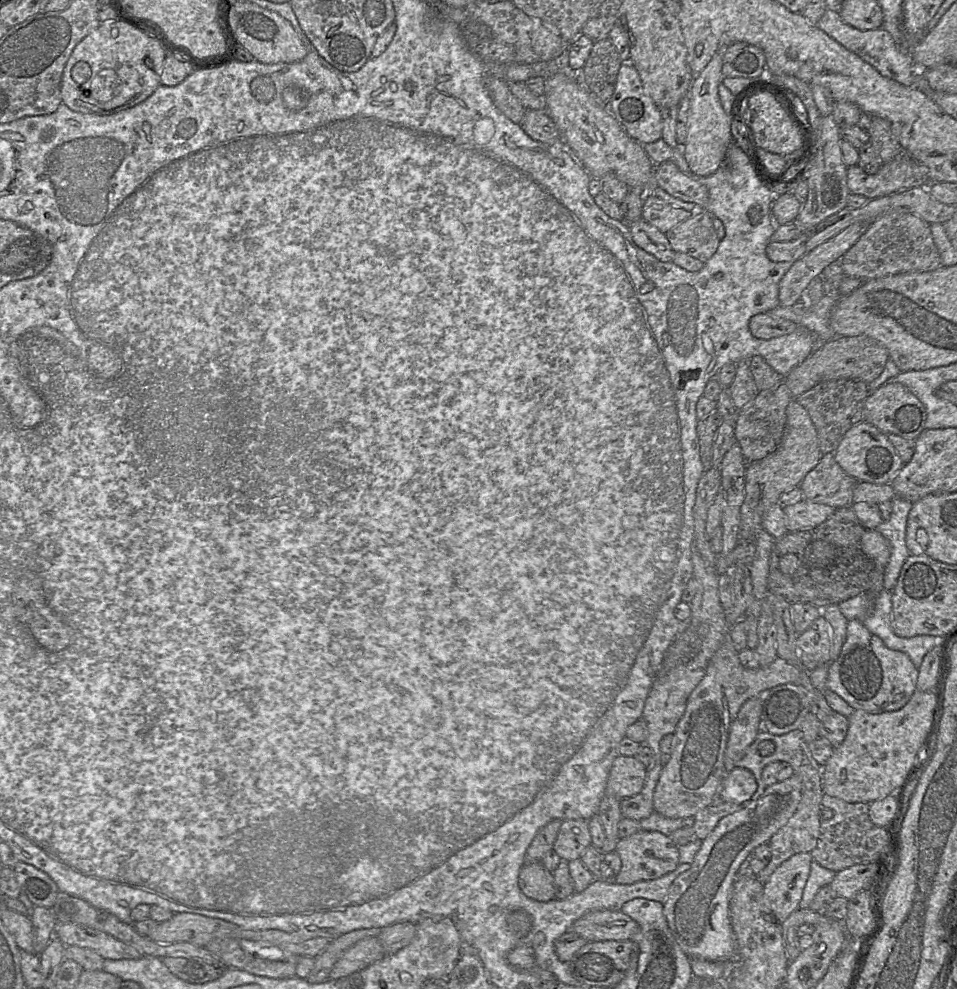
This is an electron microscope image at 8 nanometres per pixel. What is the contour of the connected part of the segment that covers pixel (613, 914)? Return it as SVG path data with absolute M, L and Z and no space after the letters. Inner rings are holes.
M595 910L577 919L567 931L575 932L587 942L623 941L633 939L639 925L620 910Z

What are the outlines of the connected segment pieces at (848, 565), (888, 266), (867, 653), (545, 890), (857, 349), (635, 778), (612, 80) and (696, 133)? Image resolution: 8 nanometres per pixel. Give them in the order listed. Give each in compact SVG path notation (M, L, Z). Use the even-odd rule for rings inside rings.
M852 506L836 509L824 523L814 528L788 532L775 539L769 562L768 590L769 594L784 598L789 603L811 604L820 609L840 603L870 591L874 563L864 553L861 538L867 529L857 518ZM788 554L797 556L799 565L792 575L785 575L780 570L781 559Z
M889 212L878 217L841 257L843 275L862 280L898 273L933 271L941 266L930 223L910 213Z
M858 620L847 624L847 636L838 658L828 665L825 688L838 694L854 710L869 713L897 711L917 690L919 670L908 655L889 649Z
M525 862L519 872L518 884L528 898L548 902L555 899L553 873L541 862Z
M867 336L835 337L824 343L801 364L794 367L783 379L794 398L820 382L837 379L854 379L870 383L883 372L890 359L887 349Z
M618 755L608 775L605 795L619 800L635 796L644 787L646 776L646 767L634 756Z
M609 37L594 41L591 52L583 66L581 73L576 74L576 81L583 85L603 104L609 105L615 90L618 71L622 60Z
M718 49L707 66L694 77L690 86L691 105L683 154L690 171L697 176L714 174L722 165L729 147L733 144L731 134L732 116L724 111L718 94L718 86L723 80L724 52L725 50Z

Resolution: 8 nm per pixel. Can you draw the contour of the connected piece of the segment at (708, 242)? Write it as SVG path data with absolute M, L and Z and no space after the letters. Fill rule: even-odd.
M708 211L693 214L665 235L675 252L697 258L704 264L715 254L721 241Z

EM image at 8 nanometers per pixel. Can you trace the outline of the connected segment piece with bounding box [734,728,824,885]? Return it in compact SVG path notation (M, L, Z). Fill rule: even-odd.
M799 728L783 735L774 735L766 730L761 730L751 745L745 750L743 757L734 763L734 767L746 768L754 774L758 783L758 790L753 797L756 800L764 794L767 787L762 779L763 769L775 761L789 763L793 769L793 775L798 776L803 785L803 793L797 810L768 842L771 850L770 862L755 876L763 885L784 861L798 853L810 853L816 848L818 843L821 826L821 800L824 795L822 788L822 766L813 758L808 744L804 740L803 733ZM764 740L771 740L775 744L774 753L767 757L760 756L758 753L758 745Z

